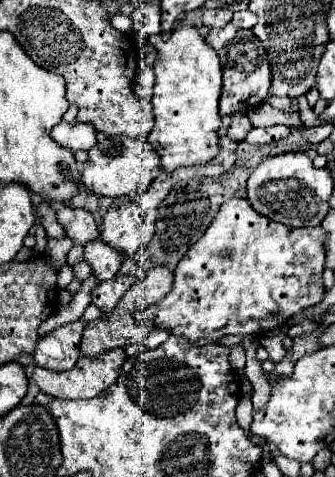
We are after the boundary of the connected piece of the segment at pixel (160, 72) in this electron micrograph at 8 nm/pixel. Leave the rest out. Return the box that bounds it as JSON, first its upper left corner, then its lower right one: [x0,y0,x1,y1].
[150,21,222,171]

